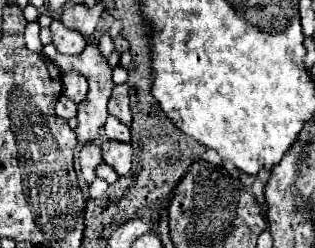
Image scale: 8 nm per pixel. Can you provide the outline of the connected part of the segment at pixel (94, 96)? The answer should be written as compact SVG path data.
M96 42L88 44L86 50L84 50L82 54L78 54L76 58L68 58L68 56L56 54L54 62L58 64L58 68L60 68L62 72L78 70L78 72L82 72L82 74L86 76L86 80L88 80L88 86L90 86L88 98L78 104L78 116L76 116L76 118L78 118L78 126L74 128L74 134L76 134L78 144L86 146L86 144L90 144L90 142L94 142L94 140L98 138L100 128L104 126L104 122L106 122L106 118L108 118L108 108L106 108L106 106L108 106L110 90L112 90L112 86L114 86L114 82L112 82L112 68L110 68L106 56L100 52L100 48L98 48Z

